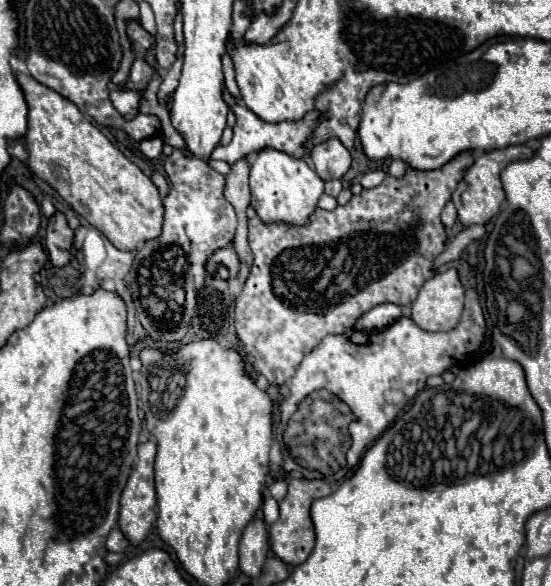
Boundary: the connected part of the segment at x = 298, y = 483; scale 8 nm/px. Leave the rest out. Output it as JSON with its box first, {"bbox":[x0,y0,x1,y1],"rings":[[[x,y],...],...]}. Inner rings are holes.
{"bbox":[269,478,331,566],"rings":[[[291,478],[289,480],[289,492],[287,496],[279,502],[279,520],[269,526],[269,540],[271,540],[271,550],[275,552],[277,558],[281,558],[285,564],[299,566],[307,556],[311,554],[315,546],[315,530],[311,522],[311,504],[317,498],[329,496],[331,488],[323,480],[303,480],[303,478]]]}

